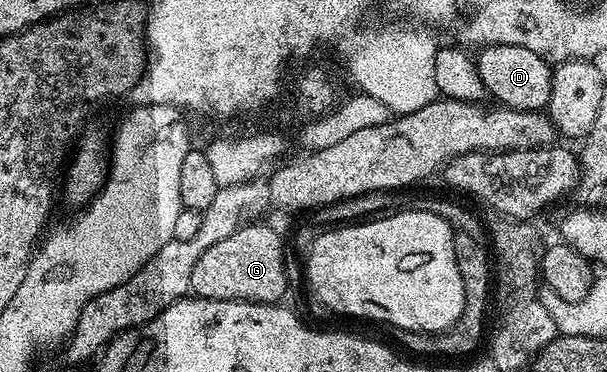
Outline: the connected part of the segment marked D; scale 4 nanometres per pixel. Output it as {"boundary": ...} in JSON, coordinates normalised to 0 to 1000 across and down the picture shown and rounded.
{"boundary":[[[802,121],[786,134],[784,172],[802,253],[819,280],[857,298],[893,298],[904,285],[913,188],[883,137],[855,121]]]}

